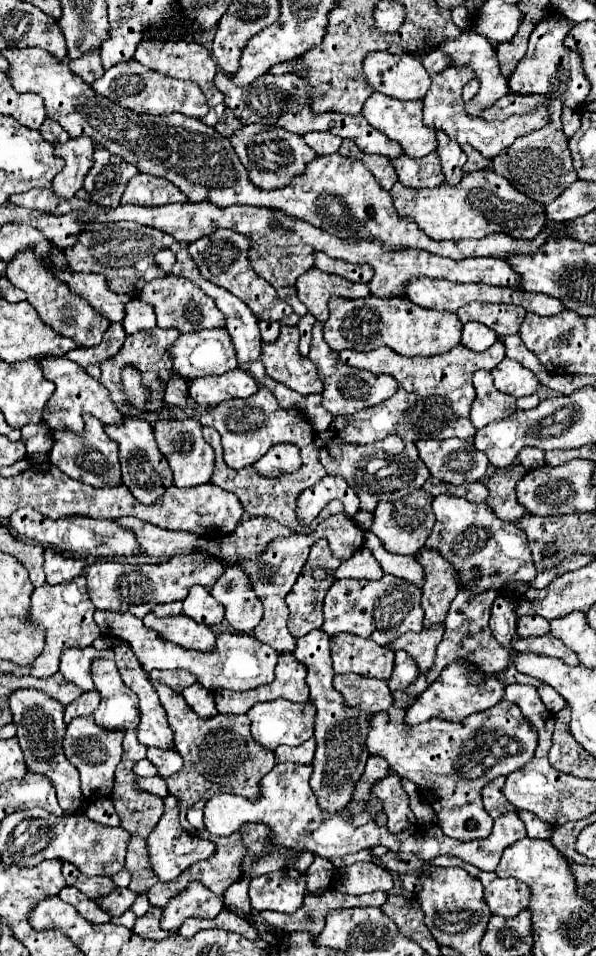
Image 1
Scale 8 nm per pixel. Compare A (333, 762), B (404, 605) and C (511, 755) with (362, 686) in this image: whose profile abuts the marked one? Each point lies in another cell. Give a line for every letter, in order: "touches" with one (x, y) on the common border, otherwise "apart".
A: touches (344, 699)
B: apart
C: touches (383, 710)

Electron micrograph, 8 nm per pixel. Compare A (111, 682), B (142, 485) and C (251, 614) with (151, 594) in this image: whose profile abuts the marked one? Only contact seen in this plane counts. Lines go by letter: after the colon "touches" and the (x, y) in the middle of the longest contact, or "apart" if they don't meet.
A: apart
B: apart
C: touches (219, 578)

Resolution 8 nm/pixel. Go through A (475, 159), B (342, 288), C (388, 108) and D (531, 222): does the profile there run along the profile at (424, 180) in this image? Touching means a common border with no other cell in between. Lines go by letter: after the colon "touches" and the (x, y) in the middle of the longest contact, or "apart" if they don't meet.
A: apart
B: apart
C: touches (419, 157)
D: touches (421, 188)

